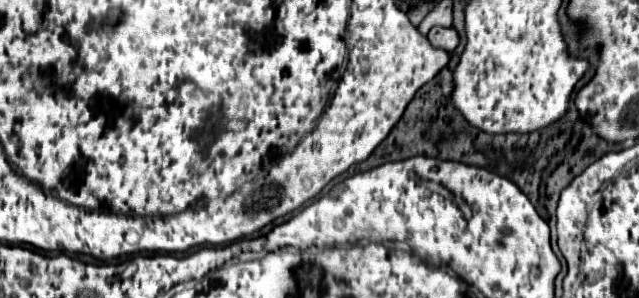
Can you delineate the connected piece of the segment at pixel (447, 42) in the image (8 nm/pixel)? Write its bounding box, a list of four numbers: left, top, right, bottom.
[428,27,458,53]

